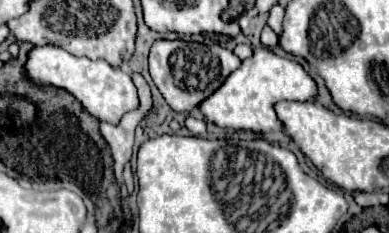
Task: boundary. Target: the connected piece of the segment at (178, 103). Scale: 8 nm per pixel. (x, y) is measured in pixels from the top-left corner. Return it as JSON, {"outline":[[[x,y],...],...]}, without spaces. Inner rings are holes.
{"outline":[[[156,41],[150,51],[150,75],[162,97],[174,111],[190,113],[204,99],[208,99],[226,77],[240,67],[240,59],[234,51],[220,45],[196,45],[186,41]],[[198,49],[198,51],[196,51]]]}

